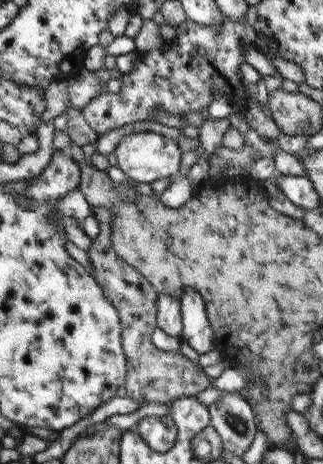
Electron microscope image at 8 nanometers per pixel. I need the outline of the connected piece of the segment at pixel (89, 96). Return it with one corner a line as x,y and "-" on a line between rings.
83,70
77,76
67,78
69,101
75,109
83,109
89,102
107,92
106,84
101,84
95,72

